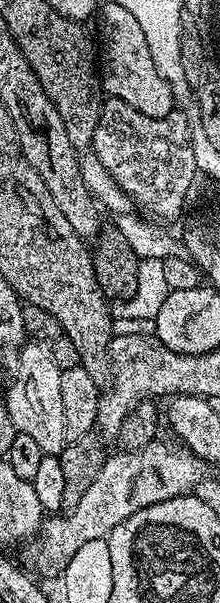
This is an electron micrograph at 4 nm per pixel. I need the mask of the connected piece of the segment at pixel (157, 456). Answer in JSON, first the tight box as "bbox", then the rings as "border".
{"bbox":[31,441,202,576],"border":[[[157,441],[137,451],[117,450],[115,454],[105,458],[102,469],[98,469],[98,477],[94,477],[78,505],[67,513],[53,514],[40,524],[34,539],[36,552],[32,555],[31,567],[37,576],[63,576],[66,565],[70,565],[70,557],[74,557],[82,545],[95,539],[107,539],[115,527],[122,525],[126,517],[138,513],[138,509],[192,493],[201,479],[202,473],[198,469],[202,467],[202,460],[180,445],[171,447],[168,443]]]}

